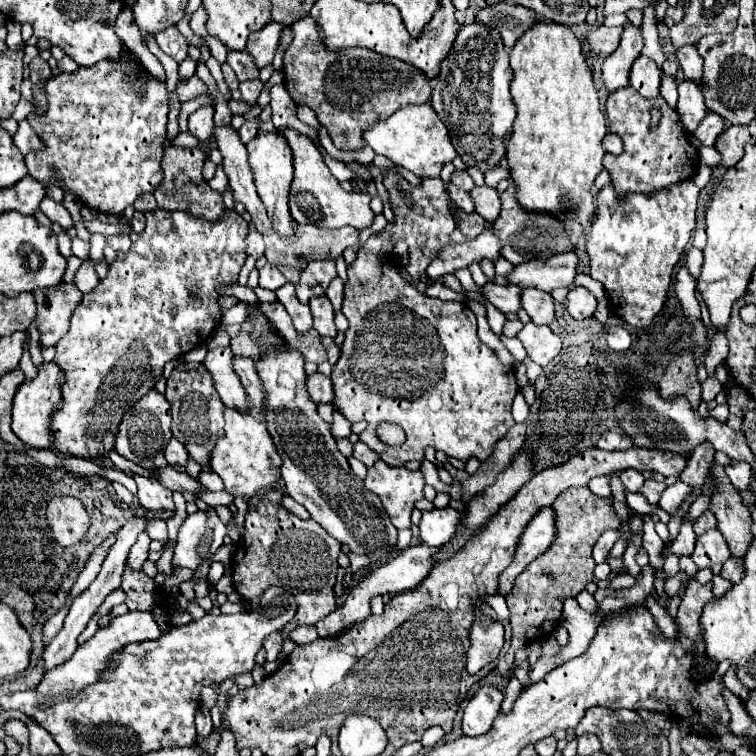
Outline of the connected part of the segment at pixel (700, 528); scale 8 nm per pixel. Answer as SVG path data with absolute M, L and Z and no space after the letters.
M704 511L696 521L694 521L694 531L696 535L702 535L706 529L712 529L716 527L716 519L712 515L712 511Z

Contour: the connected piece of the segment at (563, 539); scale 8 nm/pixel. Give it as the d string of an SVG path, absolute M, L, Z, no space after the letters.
M570 487L566 489L554 503L554 525L556 539L554 543L538 555L514 581L512 591L506 595L506 603L510 609L510 625L512 639L508 655L496 665L498 675L506 675L514 665L514 651L518 647L528 645L534 639L544 639L554 631L562 617L562 603L568 597L576 597L586 583L592 581L592 571L596 567L592 559L592 547L606 529L620 527L620 517L614 513L612 497L604 499L594 495L588 487Z

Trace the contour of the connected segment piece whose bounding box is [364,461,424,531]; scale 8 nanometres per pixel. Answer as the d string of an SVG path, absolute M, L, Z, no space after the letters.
M384 461L368 467L364 485L374 491L386 513L392 519L392 525L400 529L410 529L410 513L414 503L424 497L424 475L422 471L408 471L406 467L390 467Z

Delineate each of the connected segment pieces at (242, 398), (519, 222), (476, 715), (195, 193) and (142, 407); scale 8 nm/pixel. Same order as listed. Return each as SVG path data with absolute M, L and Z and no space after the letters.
M216 347L210 349L208 355L204 357L204 367L210 371L212 379L214 379L214 387L222 399L224 405L230 407L238 407L240 411L248 413L246 407L246 391L240 383L240 377L234 375L234 367L232 367L232 351L230 347Z
M510 185L502 195L502 211L498 219L494 221L494 233L498 235L502 243L502 257L510 261L512 265L518 265L522 261L532 261L532 259L548 259L550 255L556 253L566 253L570 251L570 241L566 239L566 233L562 231L562 223L554 223L550 215L526 215L518 207L518 201L514 199L514 187Z
M494 687L480 689L464 709L462 733L470 735L470 737L488 733L492 729L492 721L500 713L502 699L504 699L504 695Z
M166 147L164 149L164 159L162 159L162 169L164 169L164 181L160 183L160 187L154 191L158 207L160 209L180 209L180 211L190 211L198 217L204 217L208 221L216 221L222 211L224 211L224 203L222 203L222 195L216 193L210 187L204 187L204 179L202 179L202 165L204 165L204 151L200 147L196 149L186 149L186 147Z
M152 389L140 401L132 403L132 407L126 409L126 413L124 413L124 417L122 417L120 425L118 425L118 431L114 435L114 441L116 441L114 447L116 447L116 451L122 457L138 463L144 469L164 467L166 465L164 449L166 449L166 443L172 437L170 423L172 423L170 403L166 401L166 397L162 393L158 393L156 389Z

